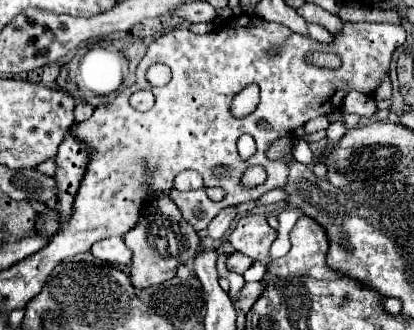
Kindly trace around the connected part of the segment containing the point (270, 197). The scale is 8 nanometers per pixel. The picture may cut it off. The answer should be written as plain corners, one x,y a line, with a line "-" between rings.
274,189
266,192
257,201
261,205
267,205
278,201
285,201
286,198
287,198
287,195
285,194
285,192
283,192
282,189

